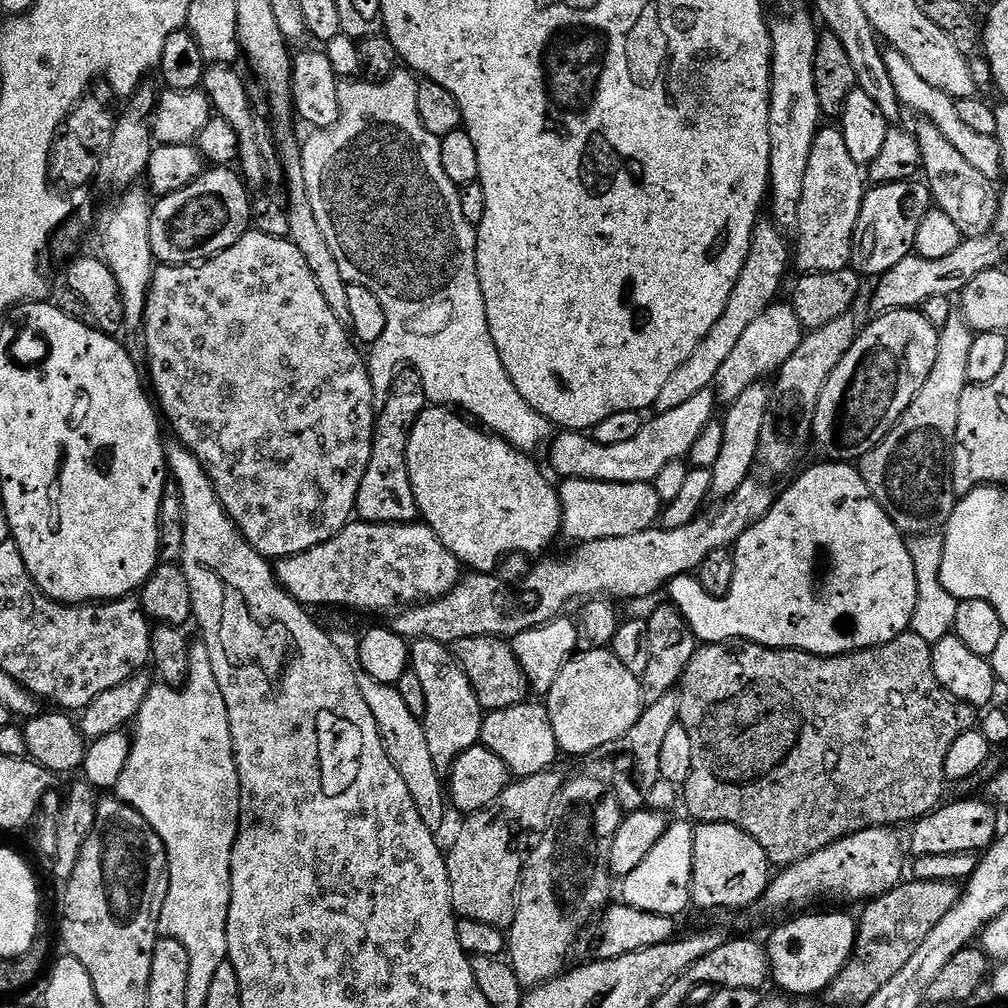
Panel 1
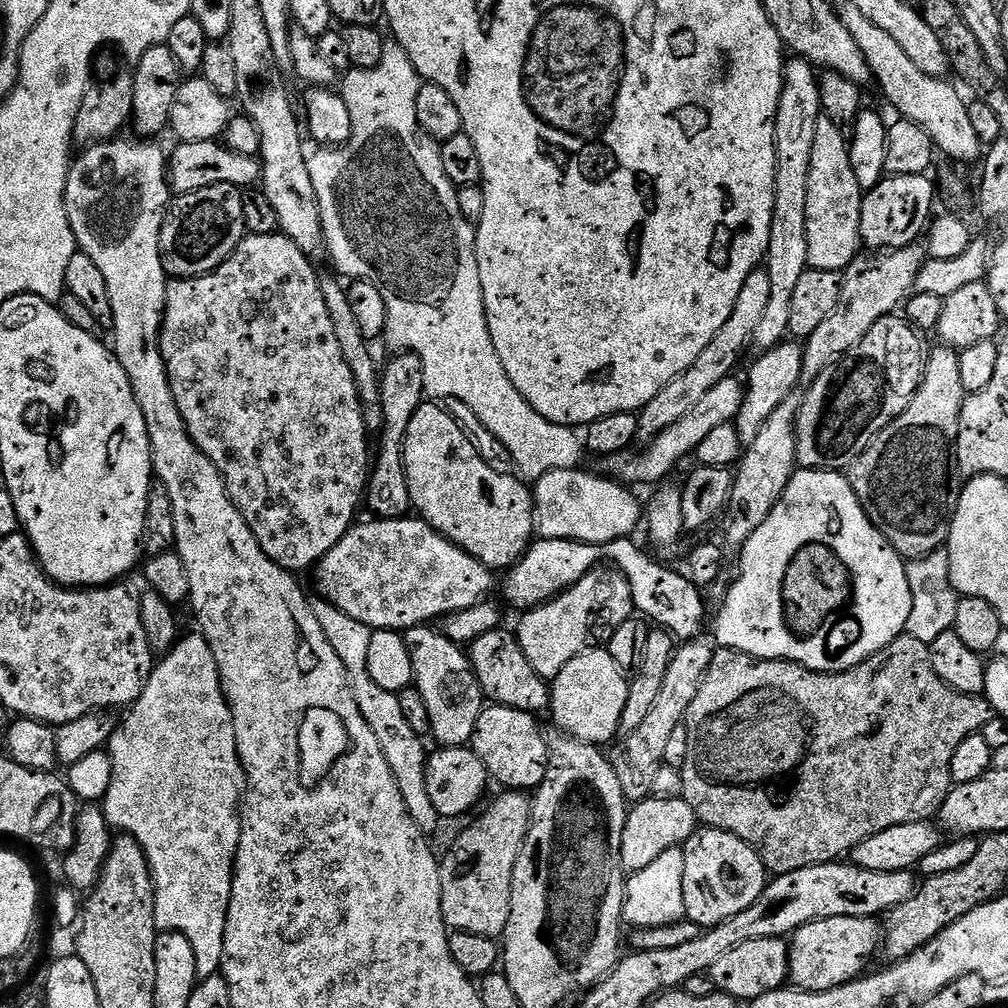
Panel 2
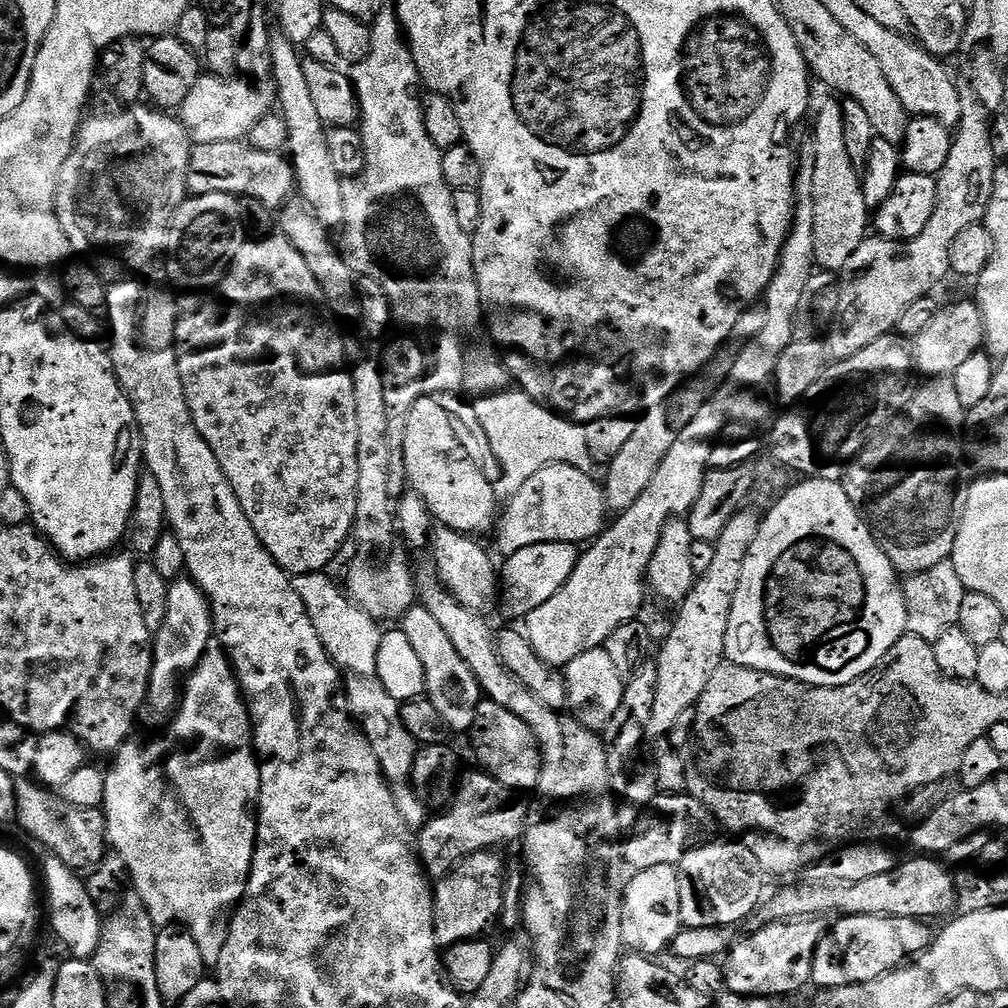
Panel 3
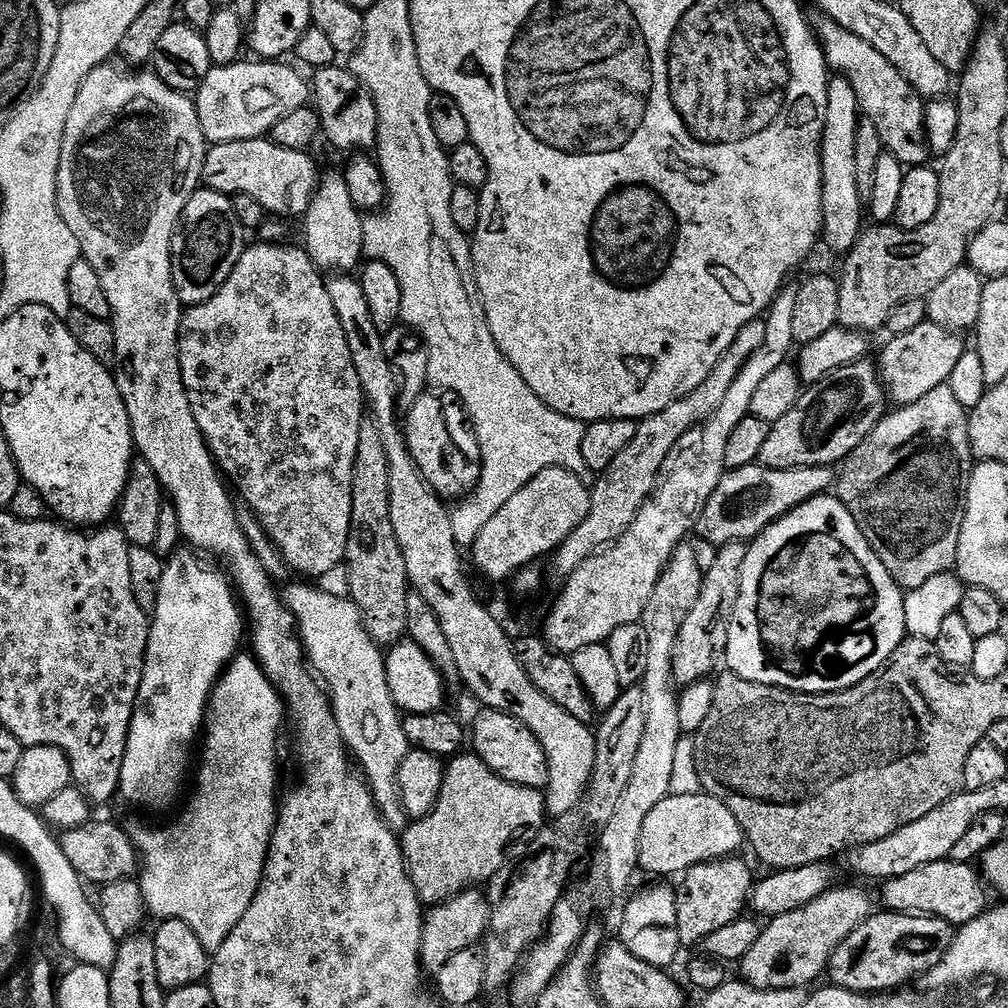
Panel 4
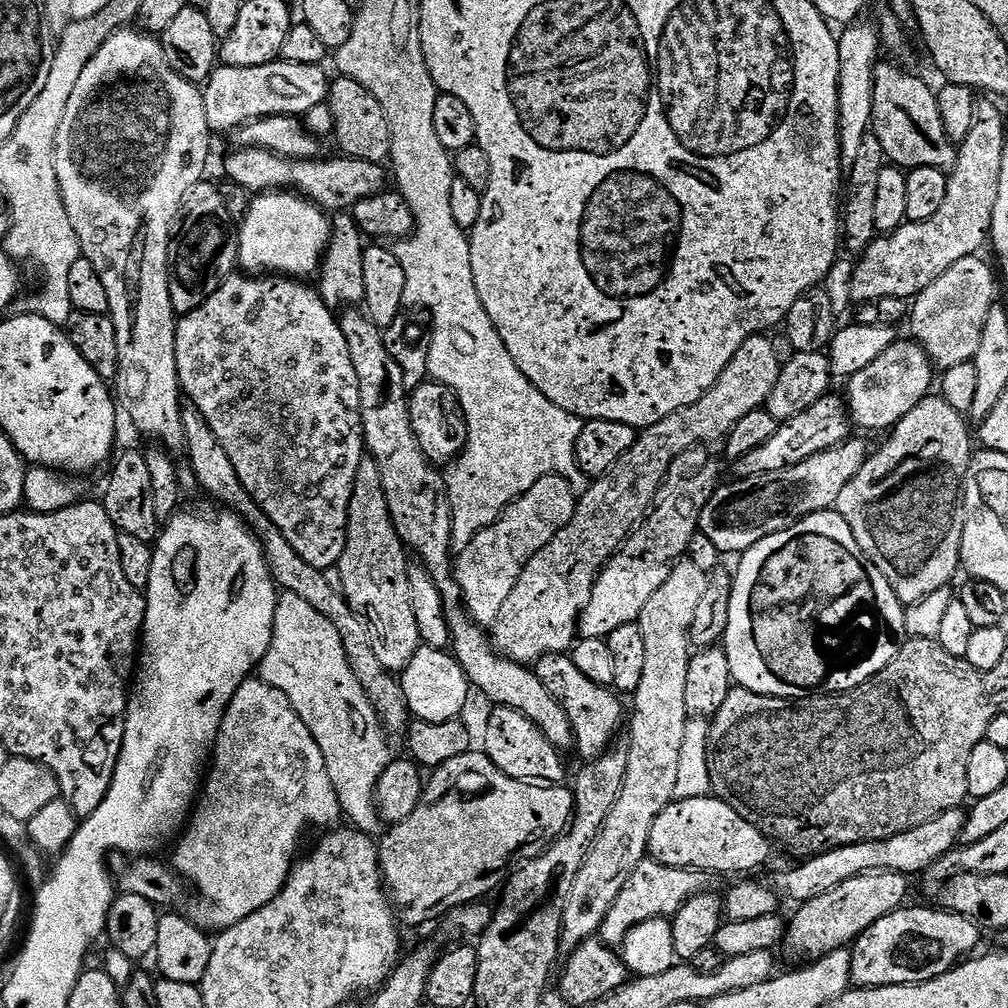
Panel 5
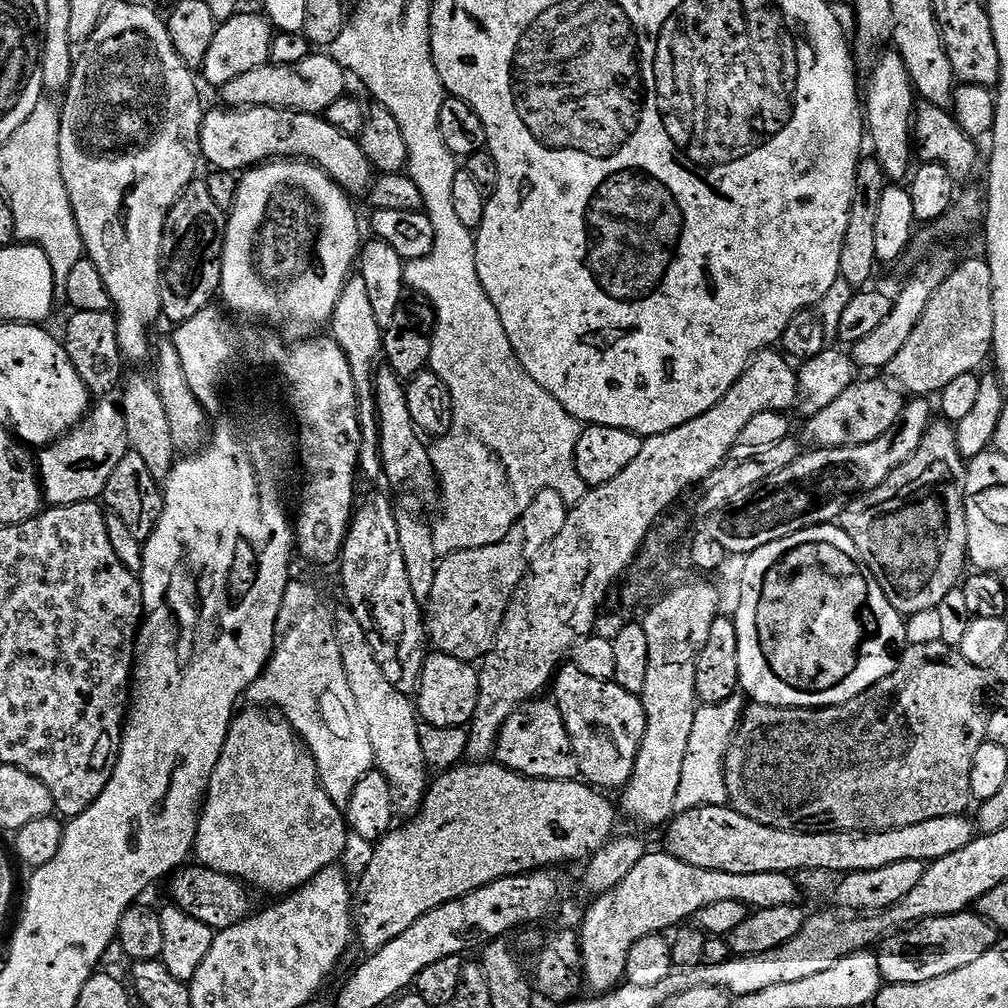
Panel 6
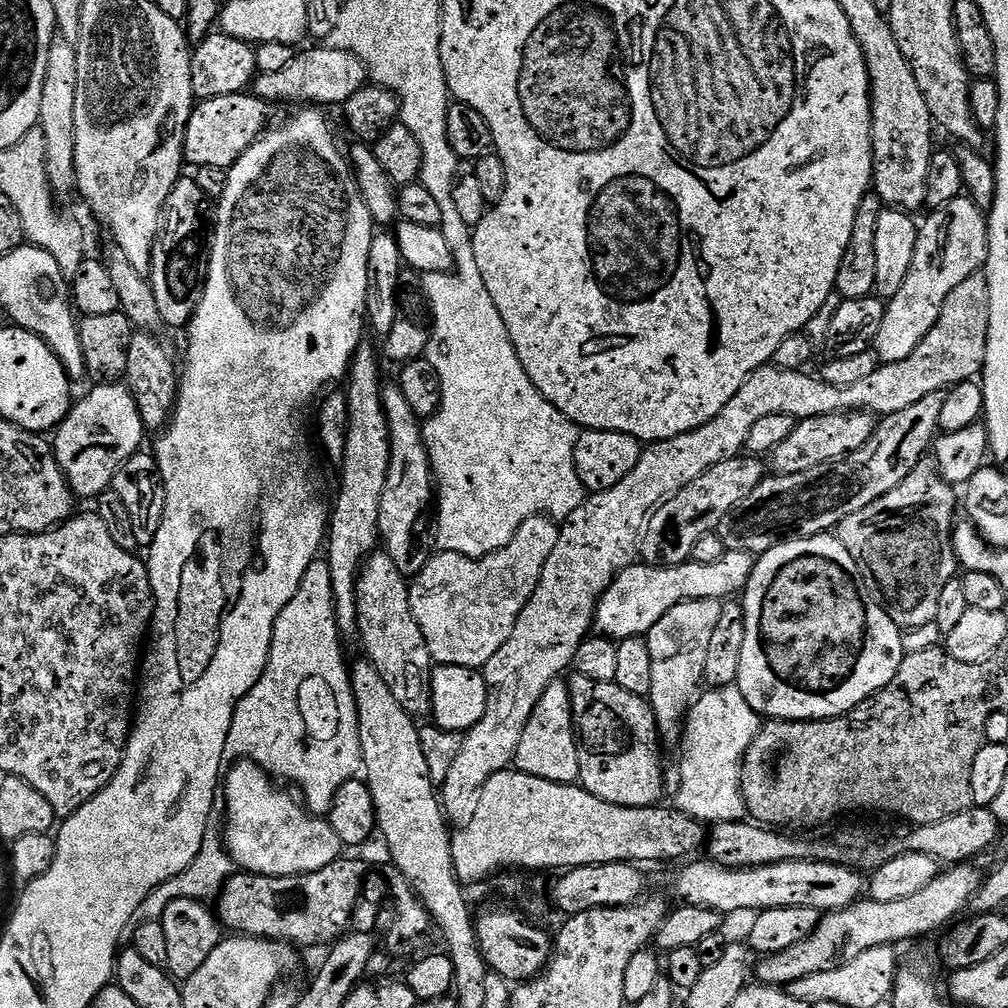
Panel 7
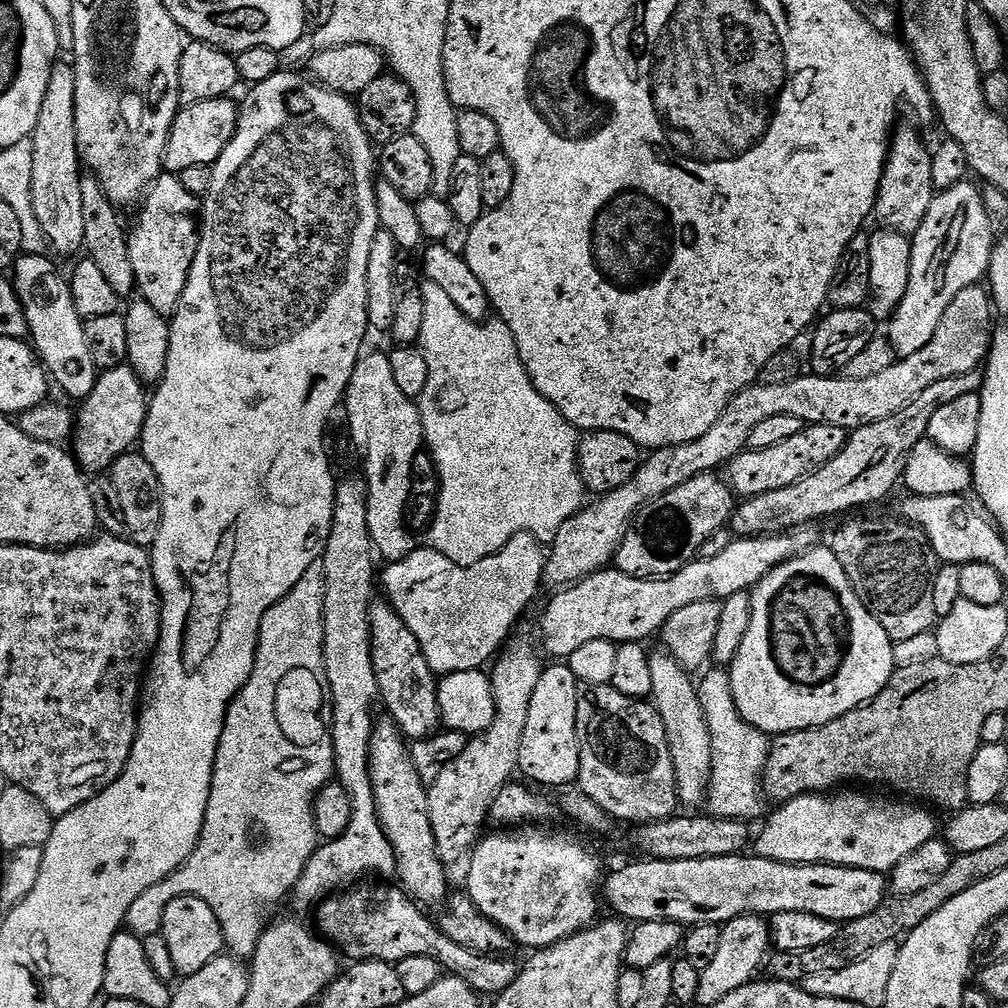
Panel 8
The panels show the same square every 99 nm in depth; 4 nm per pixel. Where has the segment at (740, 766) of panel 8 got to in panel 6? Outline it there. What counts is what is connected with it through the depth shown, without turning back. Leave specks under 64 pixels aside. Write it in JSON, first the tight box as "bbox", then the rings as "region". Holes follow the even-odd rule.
{"bbox":[674,694,745,813],"region":[[[740,694],[731,696],[721,704],[706,704],[697,707],[694,714],[694,726],[690,729],[690,742],[686,742],[686,758],[682,761],[678,794],[674,794],[674,806],[677,813],[706,806],[723,808],[728,804],[724,759],[740,719],[744,717],[745,707],[745,697]]]}

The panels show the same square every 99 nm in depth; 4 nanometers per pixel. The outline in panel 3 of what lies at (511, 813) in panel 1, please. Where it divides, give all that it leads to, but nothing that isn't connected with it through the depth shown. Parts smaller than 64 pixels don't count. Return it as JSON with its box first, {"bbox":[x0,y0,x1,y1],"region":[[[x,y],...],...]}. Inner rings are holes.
{"bbox":[434,850,506,946],"region":[[[496,850],[475,852],[456,865],[448,876],[435,881],[434,930],[436,941],[441,946],[457,944],[463,940],[478,940],[487,937],[488,931],[501,919],[504,911],[504,886],[506,871],[501,853]]]}

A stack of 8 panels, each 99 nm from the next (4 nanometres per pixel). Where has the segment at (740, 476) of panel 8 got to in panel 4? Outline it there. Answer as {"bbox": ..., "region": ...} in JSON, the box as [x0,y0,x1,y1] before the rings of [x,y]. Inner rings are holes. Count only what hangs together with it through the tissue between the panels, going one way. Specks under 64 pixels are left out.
{"bbox":[878,322,966,406],"region":[[[923,322],[924,324],[916,324],[909,332],[904,332],[901,336],[896,336],[884,348],[884,353],[878,359],[878,371],[880,373],[880,381],[884,384],[884,391],[889,401],[893,400],[893,405],[903,406],[905,404],[913,404],[918,398],[924,398],[926,394],[930,394],[930,390],[934,390],[938,386],[948,383],[950,374],[954,374],[954,366],[958,366],[958,358],[962,358],[962,354],[966,350],[966,344],[963,344],[957,333],[951,332],[949,328],[943,328],[931,322]]]}

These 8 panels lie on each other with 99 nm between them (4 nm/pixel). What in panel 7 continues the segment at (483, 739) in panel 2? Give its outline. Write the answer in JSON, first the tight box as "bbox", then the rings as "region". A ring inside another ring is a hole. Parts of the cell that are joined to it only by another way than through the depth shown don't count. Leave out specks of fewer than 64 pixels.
{"bbox":[514,679,580,784],"region":[[[563,679],[550,682],[548,689],[538,698],[530,722],[522,730],[522,742],[514,761],[515,771],[534,774],[534,778],[546,778],[559,784],[575,784],[580,779],[580,759],[576,748],[576,728],[572,725],[572,699]]]}

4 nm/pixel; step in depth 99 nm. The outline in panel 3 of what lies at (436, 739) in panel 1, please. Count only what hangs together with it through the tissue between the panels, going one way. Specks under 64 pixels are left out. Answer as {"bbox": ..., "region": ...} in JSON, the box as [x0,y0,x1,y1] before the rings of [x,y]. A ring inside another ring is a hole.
{"bbox":[399,606,482,733],"region":[[[423,606],[410,609],[399,621],[399,631],[406,634],[410,646],[418,653],[422,661],[422,668],[426,670],[426,699],[434,704],[440,720],[452,732],[471,733],[474,726],[474,714],[478,714],[478,706],[482,699],[480,683],[474,678],[474,670],[466,664],[462,654],[454,648],[454,642],[442,630],[441,624]]]}

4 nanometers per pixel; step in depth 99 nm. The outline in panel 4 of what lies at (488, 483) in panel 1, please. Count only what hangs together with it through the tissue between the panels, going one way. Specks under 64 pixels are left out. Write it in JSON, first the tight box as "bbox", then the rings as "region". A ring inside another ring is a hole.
{"bbox":[402,394,481,498],"region":[[[436,394],[420,396],[414,406],[406,410],[402,420],[404,437],[408,443],[410,454],[422,474],[422,478],[434,489],[437,496],[460,498],[476,484],[480,478],[481,462],[468,460],[468,457],[459,456],[459,451],[454,448],[453,435],[447,425],[446,416],[442,410],[440,396]]]}

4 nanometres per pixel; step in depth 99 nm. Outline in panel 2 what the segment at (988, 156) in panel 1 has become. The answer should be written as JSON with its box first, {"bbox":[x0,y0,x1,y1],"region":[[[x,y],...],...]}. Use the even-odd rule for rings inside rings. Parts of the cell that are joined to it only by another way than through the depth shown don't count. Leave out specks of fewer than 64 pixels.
{"bbox":[838,2,982,160],"region":[[[844,2],[838,8],[841,22],[854,34],[854,42],[858,42],[858,50],[866,58],[866,62],[872,71],[872,78],[876,86],[880,86],[884,91],[884,96],[900,111],[899,115],[903,119],[914,122],[930,134],[933,149],[944,156],[949,156],[952,160],[976,160],[982,156],[982,145],[978,130],[974,130],[974,122],[970,122],[968,104],[960,97],[961,89],[955,88],[952,84],[947,84],[947,79],[939,76],[931,76],[918,66],[904,53],[902,46],[886,34],[886,30],[874,26],[858,6],[850,2]]]}

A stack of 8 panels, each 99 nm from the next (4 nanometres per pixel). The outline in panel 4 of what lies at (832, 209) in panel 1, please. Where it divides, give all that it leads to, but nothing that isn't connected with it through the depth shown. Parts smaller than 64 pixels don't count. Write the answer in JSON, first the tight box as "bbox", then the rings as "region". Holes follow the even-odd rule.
{"bbox":[820,74,866,254],"region":[[[836,74],[829,79],[826,94],[826,126],[820,140],[820,161],[822,162],[822,244],[832,252],[846,254],[860,238],[862,225],[866,220],[862,209],[862,197],[858,186],[858,169],[854,163],[854,138],[858,134],[858,122],[862,113],[854,86],[845,76]]]}

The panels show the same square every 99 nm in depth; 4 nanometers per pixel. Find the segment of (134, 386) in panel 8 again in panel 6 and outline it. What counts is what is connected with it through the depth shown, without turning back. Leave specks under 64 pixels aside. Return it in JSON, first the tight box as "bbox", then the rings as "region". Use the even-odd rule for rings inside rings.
{"bbox":[39,399,130,508],"region":[[[101,399],[97,403],[100,405],[97,408],[95,405],[71,432],[65,432],[53,444],[39,449],[40,487],[49,505],[61,508],[87,500],[99,501],[106,490],[106,482],[110,482],[110,474],[114,474],[118,462],[130,451],[121,405],[110,401]]]}

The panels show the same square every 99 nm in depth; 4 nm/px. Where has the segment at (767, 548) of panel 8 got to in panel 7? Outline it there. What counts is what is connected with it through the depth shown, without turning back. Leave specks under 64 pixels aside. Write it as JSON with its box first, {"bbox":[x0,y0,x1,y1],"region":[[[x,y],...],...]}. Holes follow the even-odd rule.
{"bbox":[594,550,753,642],"region":[[[727,550],[718,562],[694,562],[690,559],[684,564],[665,568],[633,562],[618,572],[601,594],[594,617],[595,631],[613,642],[631,636],[647,637],[654,622],[659,622],[666,610],[674,610],[674,606],[682,602],[698,602],[702,598],[723,602],[739,597],[748,584],[753,563],[753,553]]]}

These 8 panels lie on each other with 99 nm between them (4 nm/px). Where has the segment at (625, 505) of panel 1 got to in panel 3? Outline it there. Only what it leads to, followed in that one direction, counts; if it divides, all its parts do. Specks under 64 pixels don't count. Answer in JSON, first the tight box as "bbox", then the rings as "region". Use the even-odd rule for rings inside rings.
{"bbox":[494,464,610,556],"region":[[[551,464],[517,487],[494,532],[503,555],[512,556],[535,543],[562,542],[580,546],[595,540],[609,523],[610,509],[603,483],[594,477],[592,472],[583,472],[569,464]]]}

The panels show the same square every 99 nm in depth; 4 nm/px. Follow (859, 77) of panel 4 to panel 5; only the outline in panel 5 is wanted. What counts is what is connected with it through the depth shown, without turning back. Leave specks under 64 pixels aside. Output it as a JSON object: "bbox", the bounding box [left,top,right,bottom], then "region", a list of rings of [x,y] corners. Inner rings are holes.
{"bbox":[872,63,958,172],"region":[[[877,63],[874,74],[872,132],[878,142],[882,142],[885,157],[901,170],[940,168],[943,172],[952,172],[958,148],[946,134],[934,88],[926,81],[884,63]]]}

